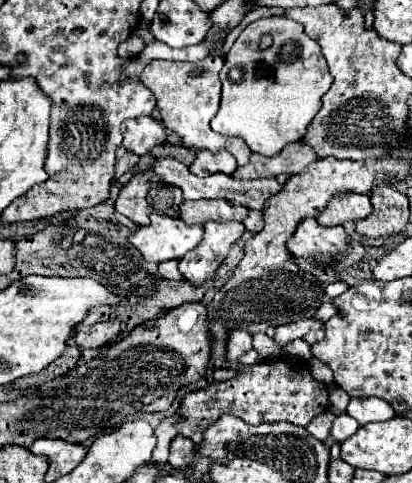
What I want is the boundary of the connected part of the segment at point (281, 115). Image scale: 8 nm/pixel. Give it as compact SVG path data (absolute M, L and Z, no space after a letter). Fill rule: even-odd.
M267 17L253 21L237 37L231 51L225 55L221 83L223 83L221 107L217 115L211 119L211 129L227 137L243 139L253 153L277 155L287 143L293 143L305 135L307 125L321 107L321 97L333 83L333 77L329 73L325 57L321 55L321 47L309 35L305 35L299 23L285 17ZM263 35L273 37L273 45L265 51L259 49L259 39Z

